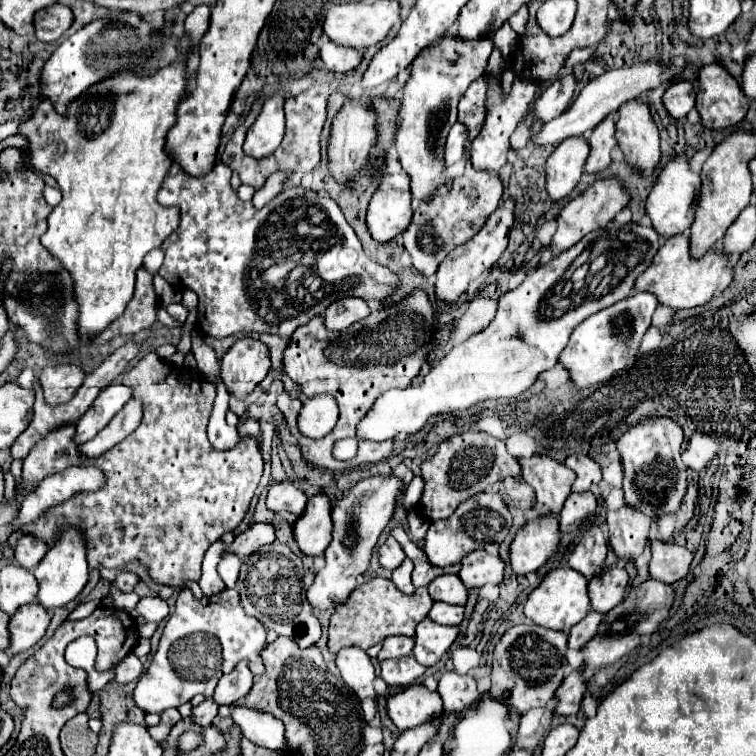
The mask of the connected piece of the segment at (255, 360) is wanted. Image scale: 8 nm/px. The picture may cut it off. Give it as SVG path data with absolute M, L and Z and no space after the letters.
M240 339L220 361L222 381L230 395L246 399L254 387L268 375L270 353L268 347L254 339Z

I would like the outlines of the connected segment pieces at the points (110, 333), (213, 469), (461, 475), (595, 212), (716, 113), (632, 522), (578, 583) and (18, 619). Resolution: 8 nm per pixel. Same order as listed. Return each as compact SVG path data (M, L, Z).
M140 267L136 273L136 291L130 299L126 311L122 317L118 317L102 335L96 335L90 339L90 343L106 343L118 335L134 335L142 329L148 329L156 321L156 307L158 299L152 289L154 275L146 271L146 267Z
M148 353L124 373L122 383L132 389L132 397L144 401L142 423L132 435L128 435L116 447L108 449L104 455L96 459L85 459L74 442L75 424L69 423L66 427L58 427L58 431L46 435L42 443L36 443L34 451L24 459L22 485L26 489L36 487L42 481L42 475L52 475L54 471L64 471L66 467L83 466L87 463L102 467L102 471L106 473L106 487L90 495L76 495L74 499L54 507L50 515L38 519L34 527L22 529L38 535L48 547L54 547L54 535L58 535L62 525L82 527L88 541L86 557L90 569L118 569L122 565L138 561L148 569L150 577L156 583L184 589L186 579L200 579L200 565L206 549L214 541L218 541L226 531L236 529L238 523L244 519L250 499L254 497L254 491L262 477L262 455L254 441L240 441L230 451L212 449L206 437L206 425L214 405L216 387L208 383L202 373L186 367L170 367L156 353Z
M472 431L454 435L438 445L438 453L434 457L422 463L422 477L426 485L424 495L420 499L420 511L428 521L448 519L464 499L476 495L478 491L486 491L506 475L518 477L520 471L518 461L508 455L504 441L494 439L488 433Z
M604 179L604 181L596 181L592 187L588 187L582 195L578 195L576 199L572 199L558 215L558 229L552 237L550 249L552 249L552 257L560 255L562 251L570 249L572 245L576 245L584 235L588 235L594 229L604 229L618 211L622 211L628 205L628 191L620 185L620 181L616 179Z
M718 63L706 65L698 75L698 111L708 129L726 129L740 123L750 107L750 99L738 83Z
M632 507L608 513L610 547L618 559L634 561L648 543L648 529L650 519L646 519L646 515L638 515Z
M556 567L552 569L544 581L528 595L526 605L524 605L524 615L540 625L540 627L548 627L548 629L556 629L556 631L568 631L572 629L578 621L582 621L590 611L590 597L588 597L588 579L584 575L578 575L578 571L574 569L562 569Z
M38 603L20 607L20 611L16 611L10 617L10 645L6 649L6 653L10 657L28 651L30 647L34 647L46 633L46 627L50 623L50 613L42 611L42 607L38 607Z

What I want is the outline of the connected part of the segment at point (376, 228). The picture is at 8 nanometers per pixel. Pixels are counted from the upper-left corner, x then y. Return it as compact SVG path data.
M404 171L384 173L368 207L368 231L372 239L388 243L396 239L412 219L410 179Z

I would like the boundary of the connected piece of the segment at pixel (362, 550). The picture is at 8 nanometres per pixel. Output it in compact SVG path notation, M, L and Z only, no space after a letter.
M376 475L358 481L348 489L348 493L332 505L332 541L326 549L326 565L316 573L314 585L306 591L308 603L316 609L330 609L346 603L350 593L356 589L356 579L362 575L372 559L372 551L390 523L396 501L404 493L404 483L396 475Z

